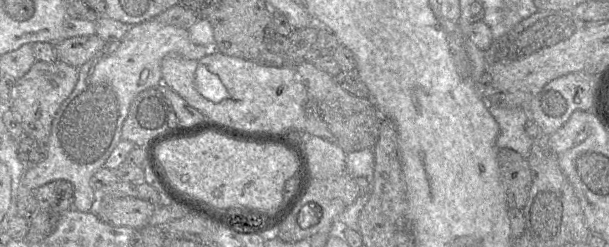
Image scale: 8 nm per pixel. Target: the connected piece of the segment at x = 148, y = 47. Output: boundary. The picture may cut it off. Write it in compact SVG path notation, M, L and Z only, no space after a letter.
M155 19L131 26L121 40L108 43L104 49L78 68L77 84L60 106L52 122L45 157L37 165L26 169L20 181L21 185L35 190L52 181L68 181L73 185L72 208L80 212L93 211L98 202L98 192L91 186L91 178L96 171L104 167L106 160L121 141L122 126L136 96L148 88L162 84L162 60L167 55L197 60L213 50L216 49L194 44L187 29L165 25Z

